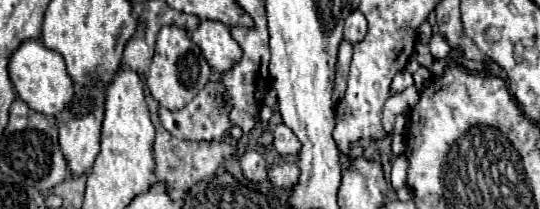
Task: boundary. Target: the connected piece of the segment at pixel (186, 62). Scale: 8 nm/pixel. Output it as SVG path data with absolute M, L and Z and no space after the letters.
M164 26L156 40L156 54L152 58L150 70L146 72L146 84L152 98L166 110L180 110L186 106L210 80L210 66L200 54L200 48L190 40L188 32L176 26Z

